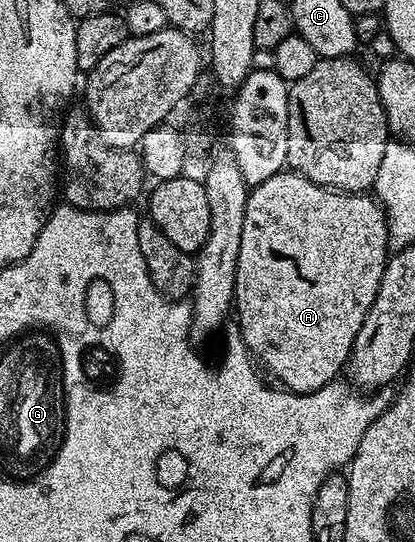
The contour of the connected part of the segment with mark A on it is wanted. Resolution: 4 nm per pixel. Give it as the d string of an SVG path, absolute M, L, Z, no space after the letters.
M283 171L272 175L272 179L264 179L264 183L250 189L248 207L244 211L244 232L240 239L240 255L236 259L236 279L234 280L233 312L238 313L236 328L242 333L242 342L250 348L250 355L255 362L266 364L265 372L275 377L277 384L292 393L311 393L328 382L335 380L338 373L347 368L350 352L354 346L356 335L376 299L376 291L380 287L380 279L384 275L384 267L391 252L388 243L388 223L386 212L382 210L381 201L366 193L343 193L325 189L323 185L312 183L304 175L293 171Z

